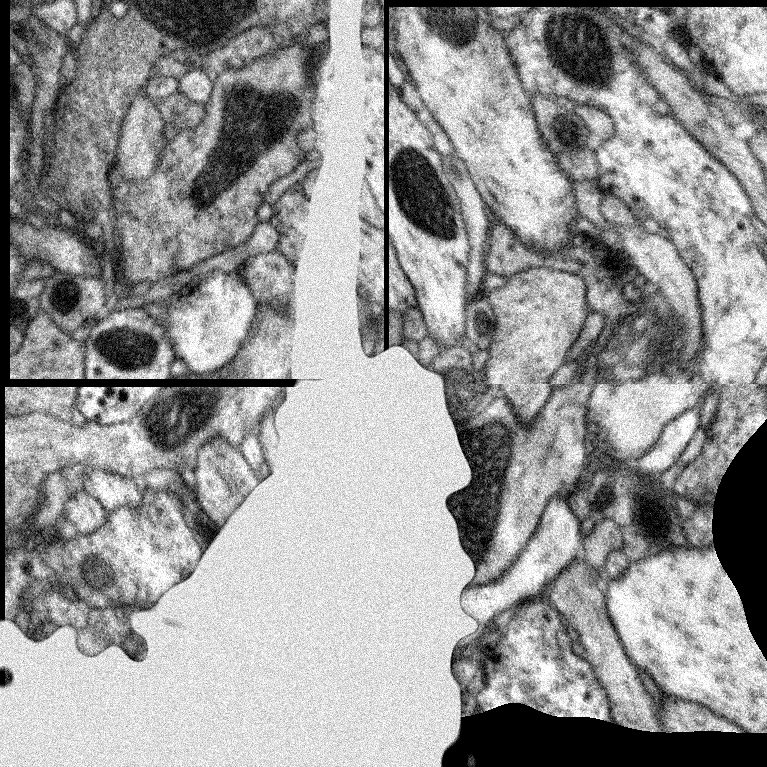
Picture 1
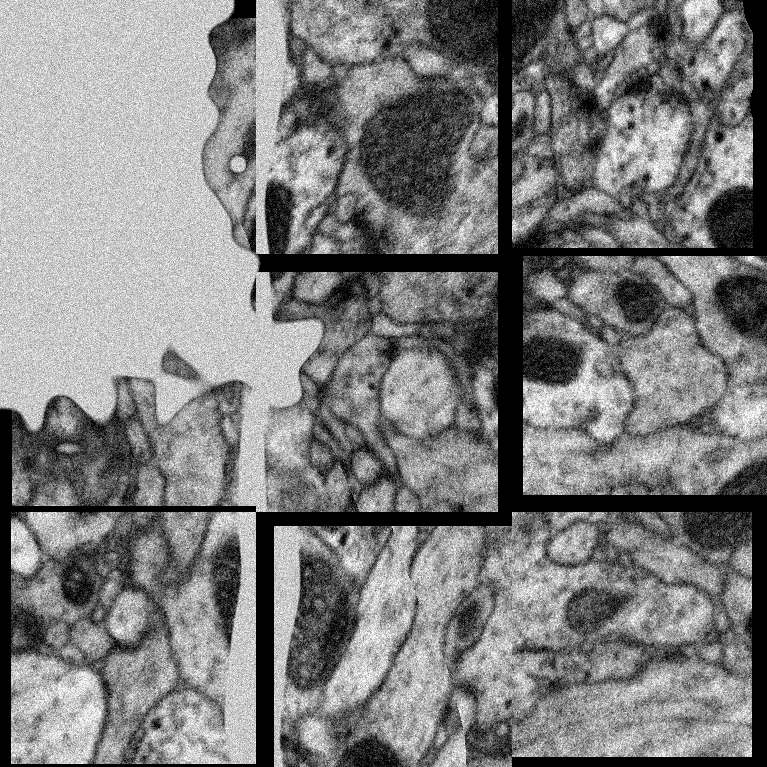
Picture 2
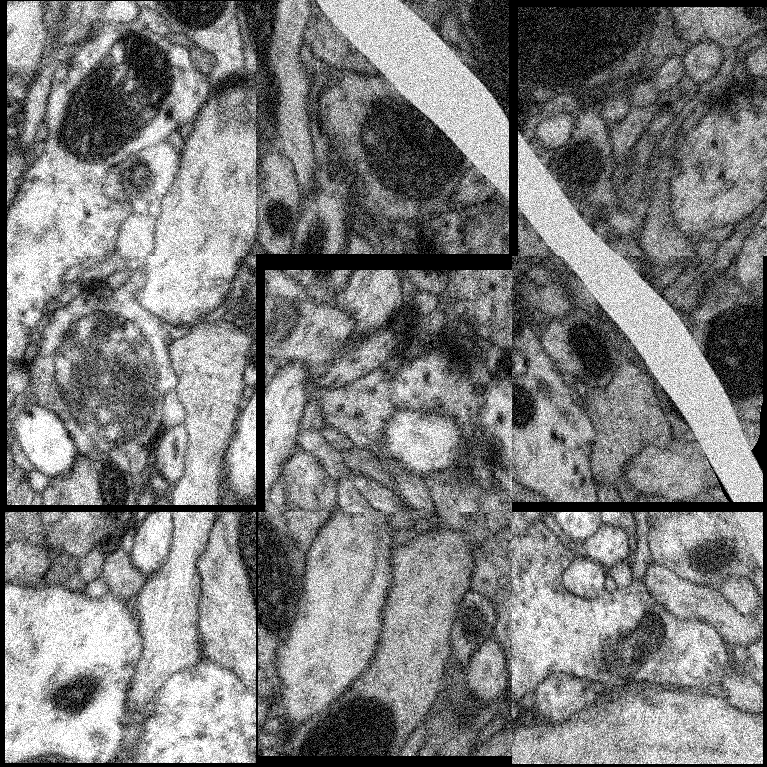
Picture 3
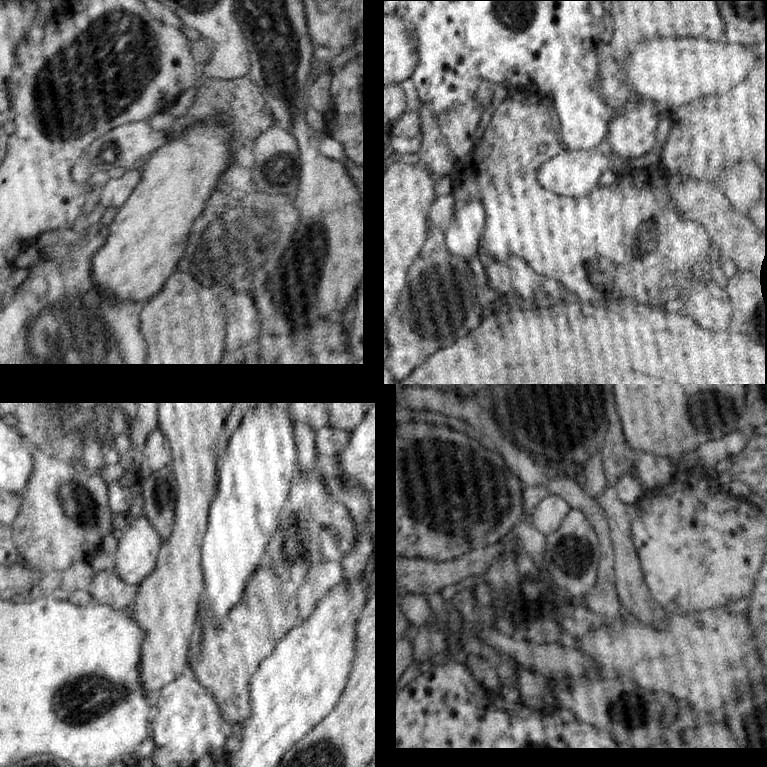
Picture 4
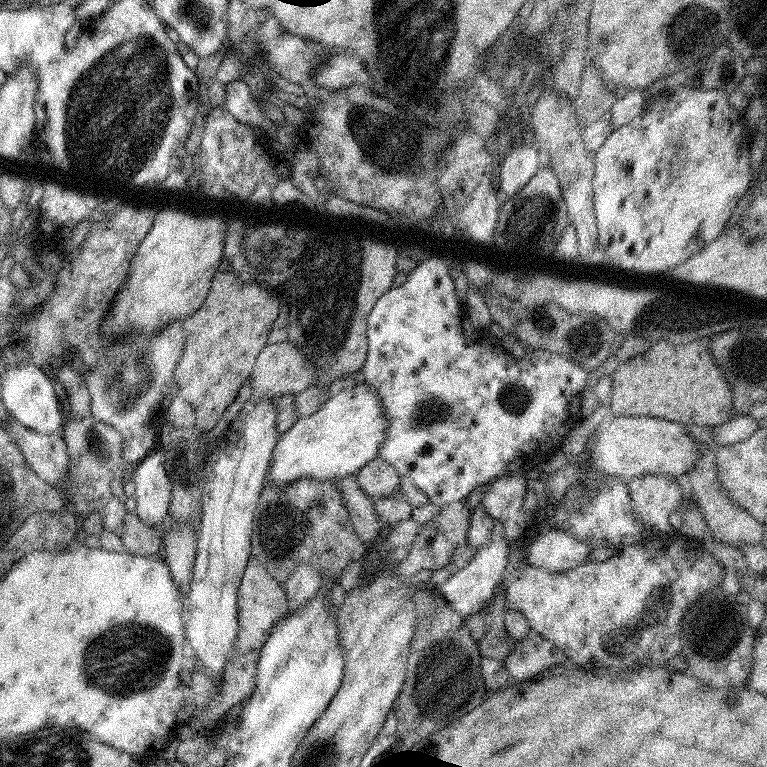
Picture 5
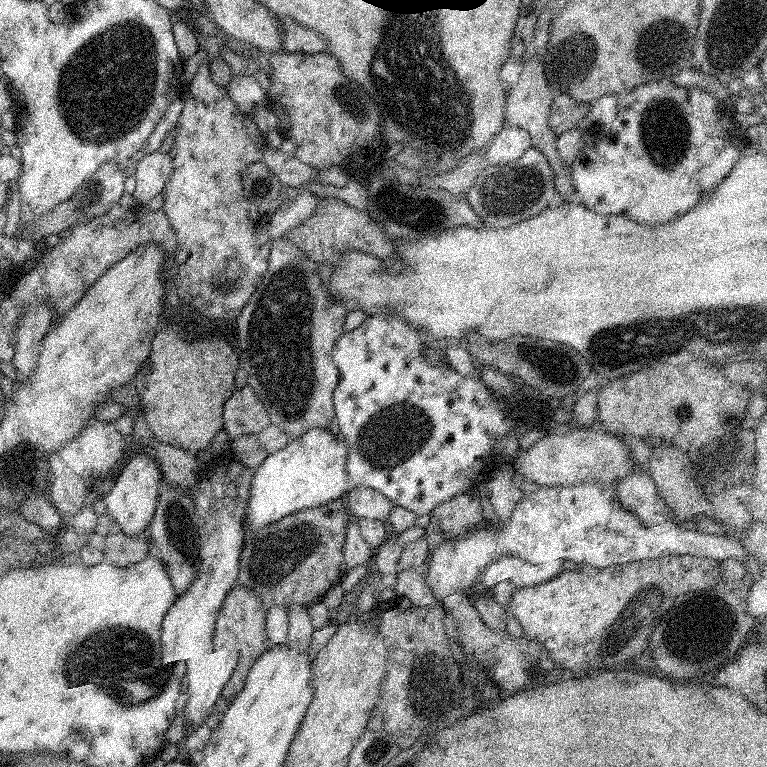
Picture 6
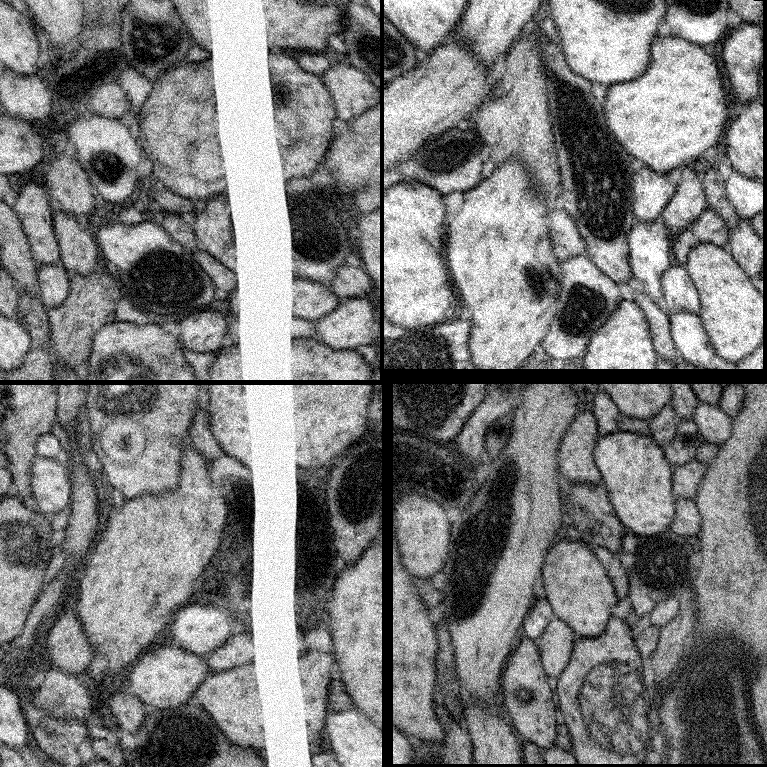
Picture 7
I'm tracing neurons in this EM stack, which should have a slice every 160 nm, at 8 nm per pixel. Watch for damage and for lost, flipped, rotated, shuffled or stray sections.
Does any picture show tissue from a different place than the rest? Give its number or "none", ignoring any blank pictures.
7

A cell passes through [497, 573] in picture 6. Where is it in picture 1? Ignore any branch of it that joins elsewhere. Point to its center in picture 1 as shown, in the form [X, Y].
[86, 514]

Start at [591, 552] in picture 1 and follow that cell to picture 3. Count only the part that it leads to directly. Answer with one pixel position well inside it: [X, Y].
[117, 568]

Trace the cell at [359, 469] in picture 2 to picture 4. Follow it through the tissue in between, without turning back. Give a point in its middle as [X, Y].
[390, 102]

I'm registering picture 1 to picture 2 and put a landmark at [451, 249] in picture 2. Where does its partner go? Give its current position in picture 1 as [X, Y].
[207, 211]

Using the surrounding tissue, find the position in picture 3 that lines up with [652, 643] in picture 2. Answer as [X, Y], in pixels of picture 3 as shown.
[692, 687]

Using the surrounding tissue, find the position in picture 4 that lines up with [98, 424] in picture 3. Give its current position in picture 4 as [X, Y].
[74, 458]

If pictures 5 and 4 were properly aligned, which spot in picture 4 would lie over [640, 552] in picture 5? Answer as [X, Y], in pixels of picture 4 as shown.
[622, 178]

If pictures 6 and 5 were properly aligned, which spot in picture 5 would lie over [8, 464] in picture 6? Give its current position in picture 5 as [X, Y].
[38, 438]

